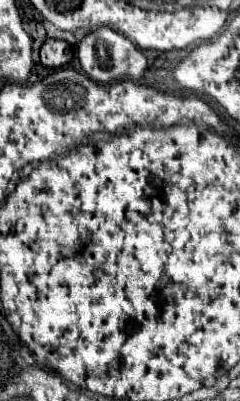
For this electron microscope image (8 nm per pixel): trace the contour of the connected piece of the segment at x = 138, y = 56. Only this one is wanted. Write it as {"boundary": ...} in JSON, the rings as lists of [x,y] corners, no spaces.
{"boundary":[[[93,29],[91,33],[87,33],[77,43],[77,57],[81,61],[83,71],[97,83],[109,83],[109,81],[117,81],[123,77],[139,79],[147,67],[147,59],[143,51],[113,29]]]}

